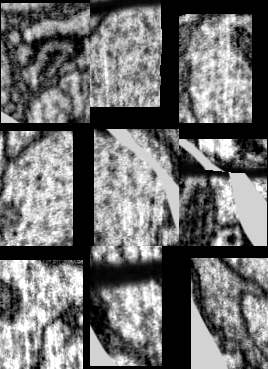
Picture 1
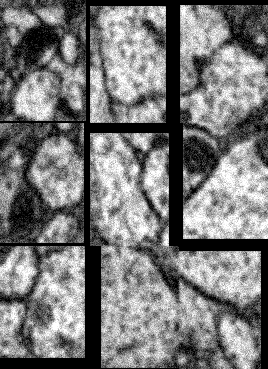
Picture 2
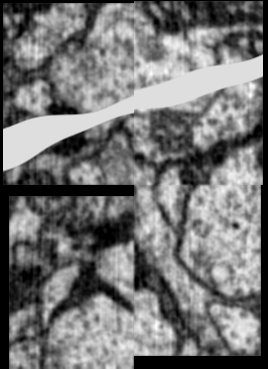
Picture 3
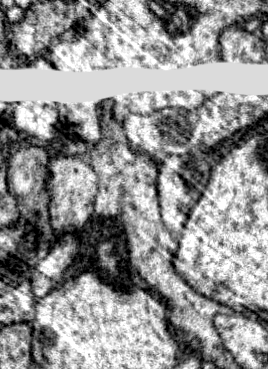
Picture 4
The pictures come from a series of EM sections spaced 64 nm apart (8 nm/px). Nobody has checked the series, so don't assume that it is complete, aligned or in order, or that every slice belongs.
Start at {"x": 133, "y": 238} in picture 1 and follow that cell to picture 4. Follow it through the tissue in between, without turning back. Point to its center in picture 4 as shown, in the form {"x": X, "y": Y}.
{"x": 96, "y": 341}

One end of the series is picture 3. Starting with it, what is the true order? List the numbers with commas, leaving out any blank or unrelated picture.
3, 4, 1, 2

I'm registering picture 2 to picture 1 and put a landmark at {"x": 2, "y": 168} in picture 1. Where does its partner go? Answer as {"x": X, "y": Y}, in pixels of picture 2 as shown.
{"x": 30, "y": 274}

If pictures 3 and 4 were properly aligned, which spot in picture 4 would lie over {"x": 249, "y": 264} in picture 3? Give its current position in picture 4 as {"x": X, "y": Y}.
{"x": 252, "y": 276}

